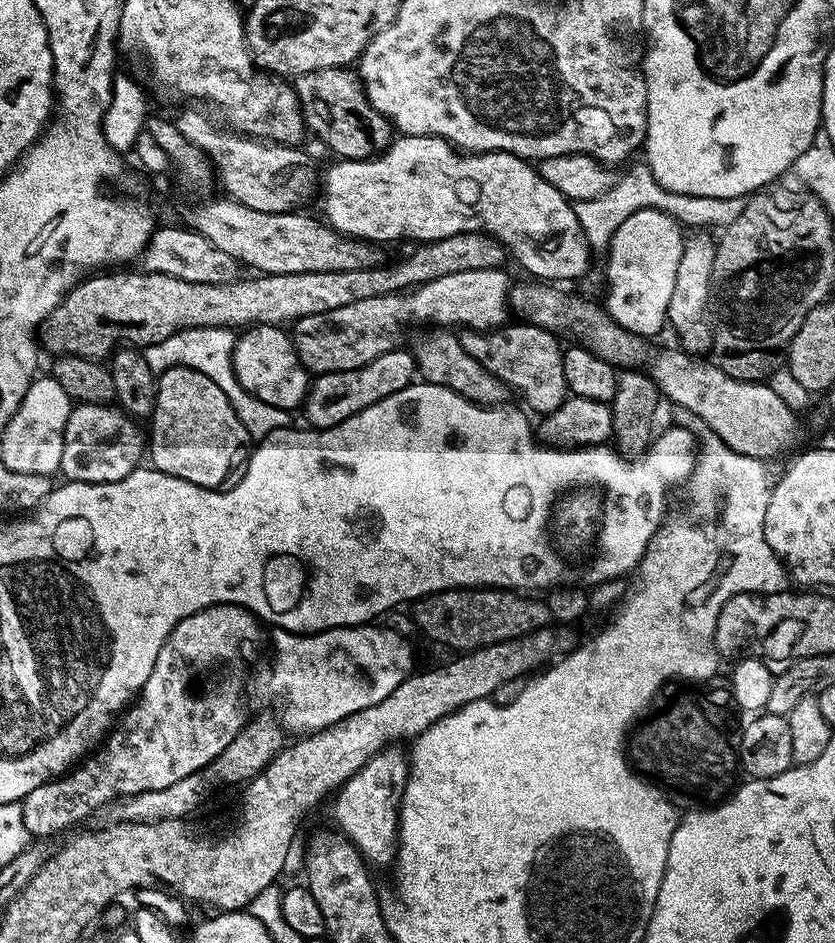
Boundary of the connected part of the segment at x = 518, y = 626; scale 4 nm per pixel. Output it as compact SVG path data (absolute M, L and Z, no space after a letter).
M491 586L447 588L444 592L432 592L415 601L411 605L412 616L430 639L448 648L457 648L455 651L463 654L549 627L553 618L547 603L543 599L527 600L524 596L527 595L512 590L497 590Z

